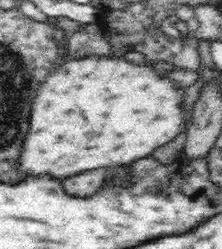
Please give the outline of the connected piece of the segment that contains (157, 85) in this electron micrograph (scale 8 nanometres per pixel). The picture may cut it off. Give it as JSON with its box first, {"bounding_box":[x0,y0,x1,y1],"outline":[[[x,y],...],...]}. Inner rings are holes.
{"bounding_box":[16,56,184,178],"outline":[[[92,56],[60,62],[59,67],[51,71],[36,90],[32,100],[30,126],[20,146],[16,168],[18,172],[24,172],[32,178],[42,174],[52,178],[66,178],[92,168],[130,164],[148,156],[156,146],[172,140],[182,130],[184,118],[180,114],[178,100],[178,90],[168,84],[164,76],[154,74],[146,66],[130,64],[130,61],[123,58]]]}

